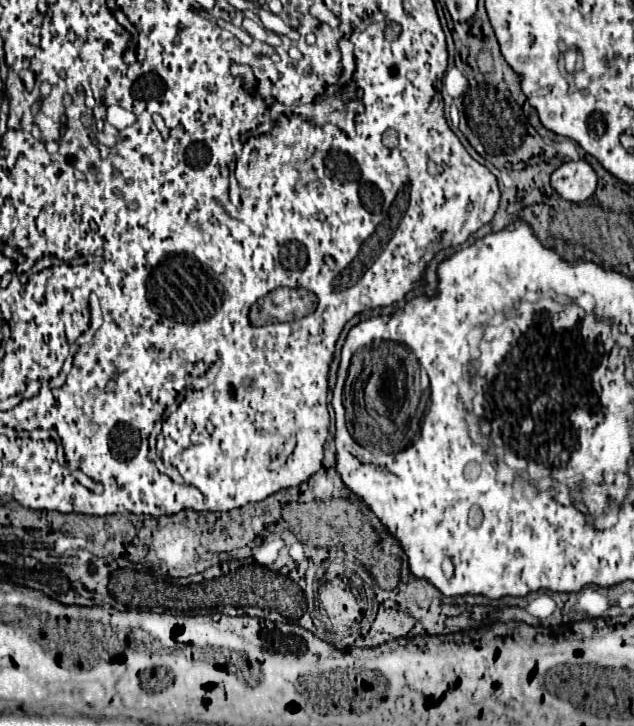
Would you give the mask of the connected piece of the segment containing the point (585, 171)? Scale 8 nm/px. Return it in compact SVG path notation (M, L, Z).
M572 160L562 164L552 174L552 186L554 190L570 202L584 202L588 200L596 190L598 178L592 166L586 160Z

